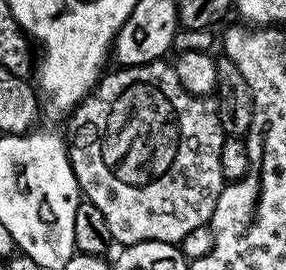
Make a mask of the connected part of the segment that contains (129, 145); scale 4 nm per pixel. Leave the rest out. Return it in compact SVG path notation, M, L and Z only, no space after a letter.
M167 61L147 62L141 66L125 66L116 68L113 74L105 73L93 86L91 94L87 94L76 106L76 109L66 119L66 145L68 147L68 159L72 165L74 176L80 185L81 195L94 204L94 208L102 211L102 217L106 220L112 233L112 242L124 248L136 248L141 244L180 244L183 243L194 228L208 226L212 221L212 213L218 204L218 196L224 191L226 181L222 174L221 155L222 146L226 137L220 115L222 113L217 99L212 96L201 96L186 92L176 75L175 65Z

